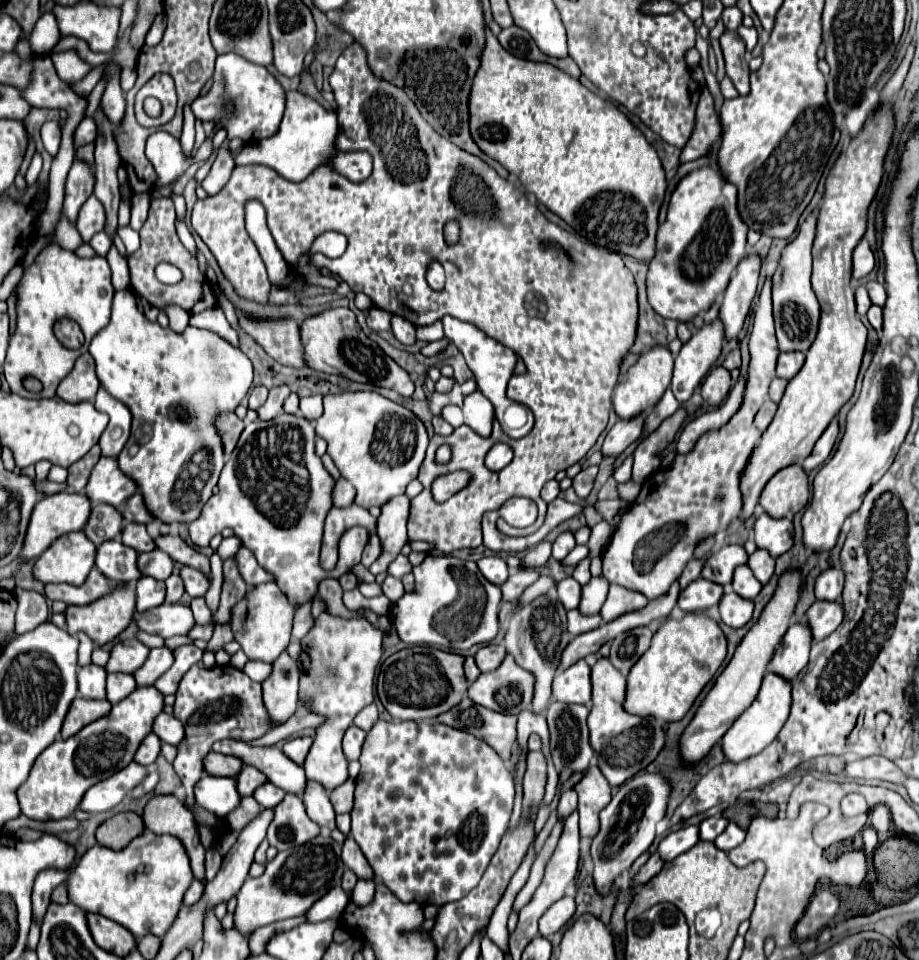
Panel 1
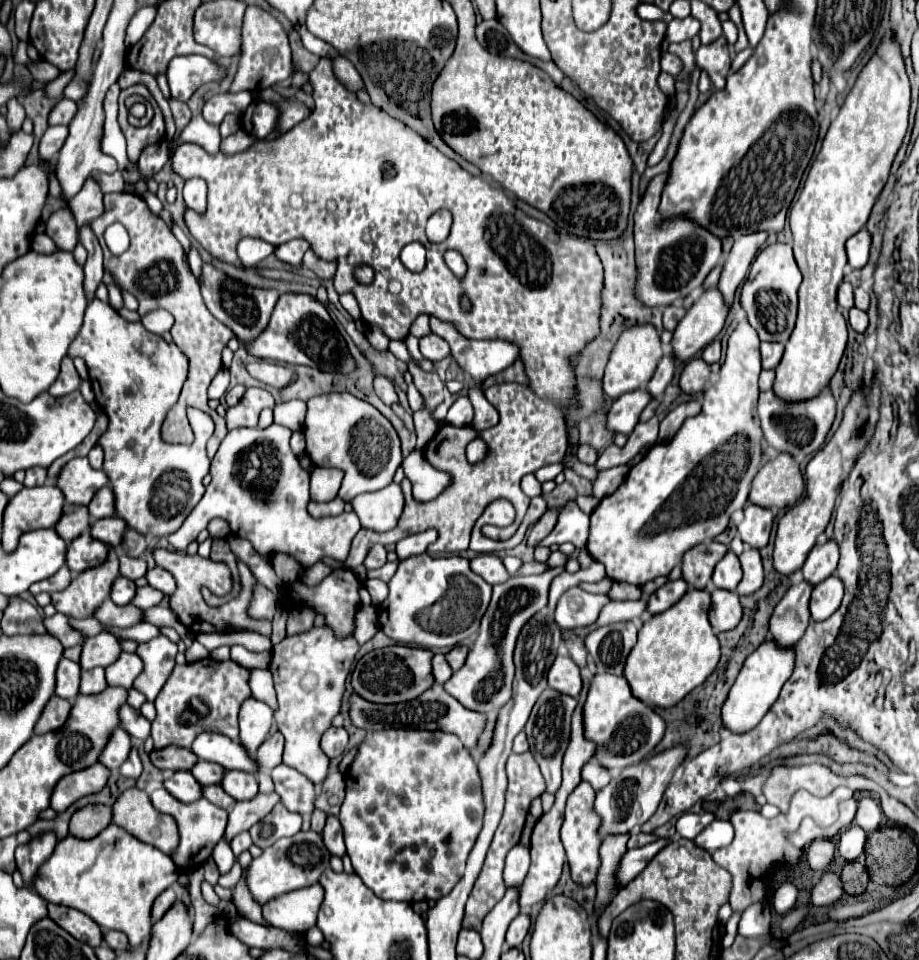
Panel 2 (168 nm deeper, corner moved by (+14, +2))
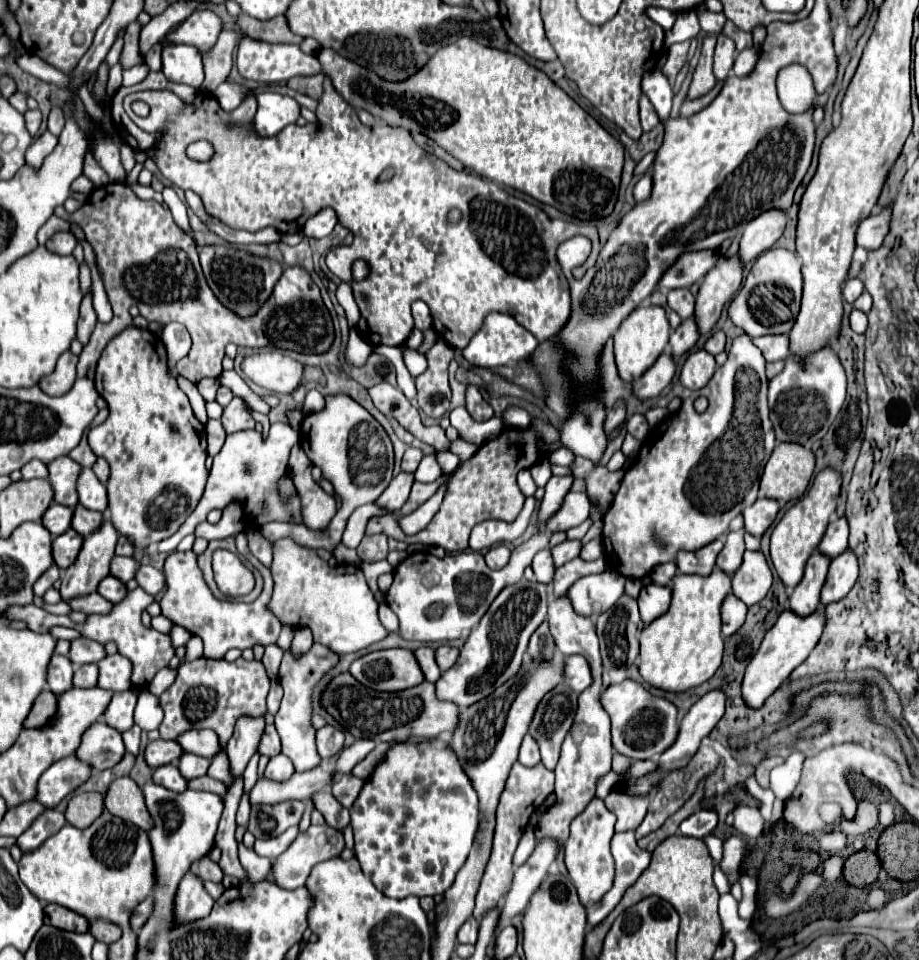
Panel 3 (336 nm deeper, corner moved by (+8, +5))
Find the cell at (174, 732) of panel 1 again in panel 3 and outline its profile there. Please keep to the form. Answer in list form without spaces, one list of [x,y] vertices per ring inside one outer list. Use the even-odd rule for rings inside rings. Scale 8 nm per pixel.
[[[131,689],[121,691],[121,693],[113,693],[111,703],[107,705],[107,711],[103,713],[103,721],[121,733],[131,729],[135,703],[137,703],[137,695]]]

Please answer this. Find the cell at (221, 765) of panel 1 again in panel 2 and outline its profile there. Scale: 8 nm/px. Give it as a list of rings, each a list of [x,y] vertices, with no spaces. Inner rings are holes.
[[[177,746],[153,750],[151,760],[161,770],[165,770],[165,768],[169,768],[169,770],[191,770],[199,762],[199,758],[189,748],[177,748]]]

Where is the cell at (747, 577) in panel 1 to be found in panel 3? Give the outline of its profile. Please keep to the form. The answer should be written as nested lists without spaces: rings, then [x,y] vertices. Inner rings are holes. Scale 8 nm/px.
[[[743,529],[727,531],[725,547],[717,555],[717,567],[723,569],[727,575],[733,575],[737,571],[737,567],[741,565],[741,561],[743,561],[743,553],[745,553],[743,533],[745,533]]]

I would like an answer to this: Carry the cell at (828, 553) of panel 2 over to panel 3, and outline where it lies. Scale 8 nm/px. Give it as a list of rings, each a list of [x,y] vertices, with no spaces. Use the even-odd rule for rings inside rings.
[[[839,517],[837,521],[829,523],[821,543],[819,543],[819,551],[825,553],[827,557],[835,559],[837,555],[841,555],[843,549],[847,549],[847,537],[849,537],[849,527],[847,527],[847,519]]]

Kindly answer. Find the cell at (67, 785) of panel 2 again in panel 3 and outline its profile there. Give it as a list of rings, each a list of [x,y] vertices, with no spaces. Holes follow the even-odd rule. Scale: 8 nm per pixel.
[[[73,755],[53,763],[39,779],[35,799],[45,807],[55,807],[63,797],[75,791],[91,775],[91,767],[75,759]]]

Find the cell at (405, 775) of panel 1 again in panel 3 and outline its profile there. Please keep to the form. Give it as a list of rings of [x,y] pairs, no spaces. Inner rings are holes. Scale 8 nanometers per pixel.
[[[435,739],[435,741],[421,741],[421,743],[413,743],[413,741],[407,741],[407,743],[395,743],[385,759],[377,765],[377,769],[373,771],[371,779],[365,783],[363,791],[359,793],[357,801],[353,803],[351,807],[351,825],[353,825],[353,831],[355,831],[355,857],[359,859],[361,863],[361,869],[363,873],[367,875],[367,879],[371,879],[371,883],[387,897],[395,897],[395,899],[403,899],[403,897],[409,897],[409,895],[415,895],[415,897],[425,897],[425,895],[441,895],[445,893],[453,881],[455,881],[455,875],[457,871],[461,869],[461,865],[465,863],[469,851],[471,851],[471,845],[473,845],[473,837],[475,837],[475,831],[477,831],[477,821],[479,821],[479,799],[477,799],[477,793],[475,789],[471,787],[471,781],[467,779],[467,775],[463,773],[457,757],[453,755],[453,751],[447,749],[447,743]]]

